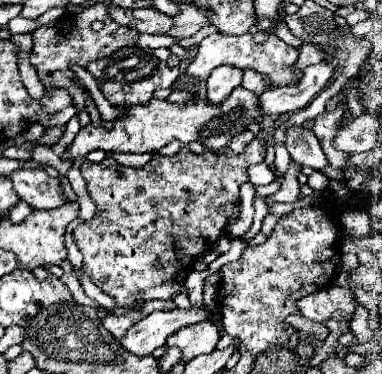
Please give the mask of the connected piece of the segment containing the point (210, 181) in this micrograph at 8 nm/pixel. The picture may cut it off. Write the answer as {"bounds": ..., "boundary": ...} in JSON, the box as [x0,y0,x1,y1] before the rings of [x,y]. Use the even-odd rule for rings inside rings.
{"bounds":[73,139,265,307],"boundary":[[[253,139],[251,145],[249,145],[243,153],[239,153],[239,155],[235,155],[235,157],[223,157],[223,155],[215,155],[215,153],[201,153],[201,155],[195,155],[195,153],[191,153],[187,147],[181,147],[179,153],[175,153],[173,157],[155,155],[155,167],[151,167],[151,165],[143,165],[143,167],[139,167],[139,169],[135,169],[135,167],[125,167],[125,165],[119,165],[113,157],[105,157],[101,163],[85,161],[85,163],[81,165],[81,175],[83,175],[83,179],[87,181],[87,193],[89,193],[89,197],[93,199],[97,211],[95,211],[95,215],[93,215],[91,221],[81,223],[81,225],[73,231],[73,237],[75,237],[75,243],[77,243],[79,251],[83,253],[83,267],[89,271],[91,281],[93,281],[103,293],[107,293],[109,297],[113,297],[115,303],[117,303],[117,307],[133,305],[137,299],[143,299],[143,301],[149,301],[149,299],[169,299],[169,297],[173,297],[175,293],[183,293],[183,291],[185,291],[183,279],[185,279],[187,273],[191,271],[191,265],[193,265],[195,257],[197,257],[201,251],[209,249],[209,245],[211,245],[213,241],[217,241],[217,239],[223,235],[221,229],[225,227],[227,217],[233,215],[233,203],[239,201],[239,185],[247,183],[247,179],[249,179],[247,167],[249,167],[249,165],[255,165],[255,163],[261,163],[263,159],[265,159],[263,141],[261,141],[261,139]],[[157,259],[163,263],[163,269],[151,269],[151,265],[153,265]]]}

